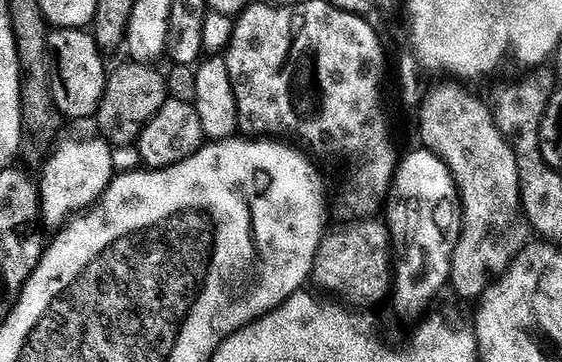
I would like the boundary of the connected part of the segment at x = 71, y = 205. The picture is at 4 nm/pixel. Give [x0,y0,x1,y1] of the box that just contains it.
[39,137,116,228]

